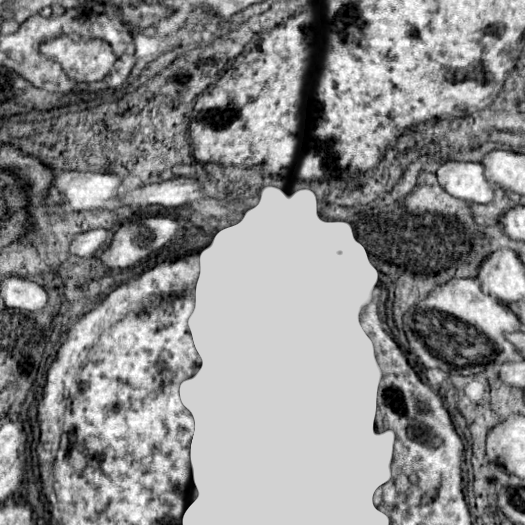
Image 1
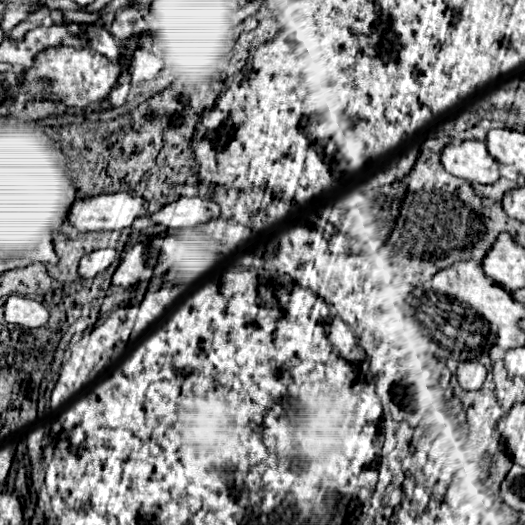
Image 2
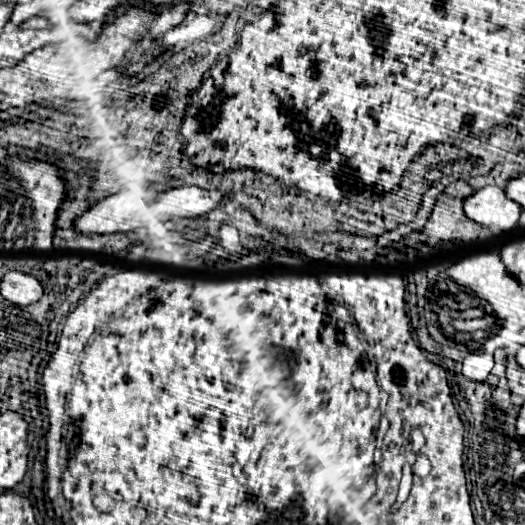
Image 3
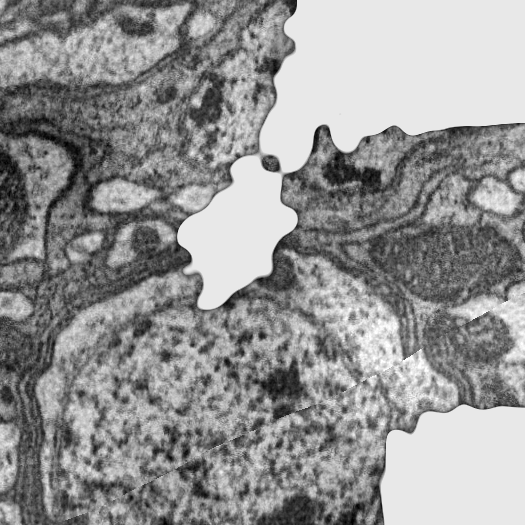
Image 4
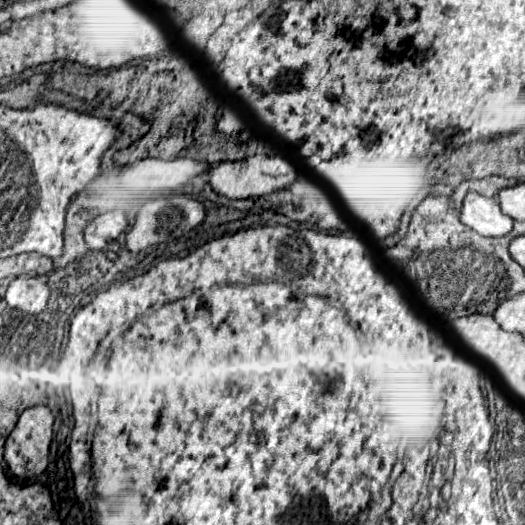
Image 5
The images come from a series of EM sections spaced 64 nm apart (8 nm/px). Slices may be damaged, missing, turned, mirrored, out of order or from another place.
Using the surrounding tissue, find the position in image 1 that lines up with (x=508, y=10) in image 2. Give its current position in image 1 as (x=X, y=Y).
(x=492, y=0)

